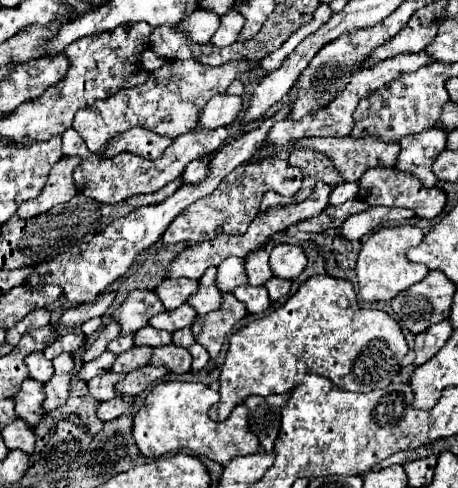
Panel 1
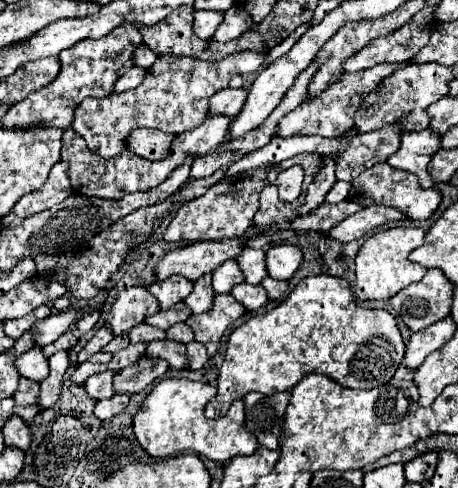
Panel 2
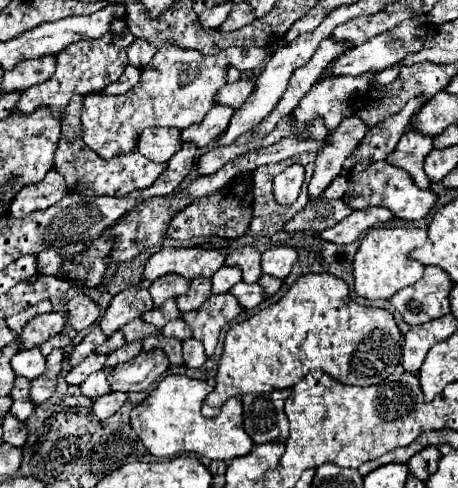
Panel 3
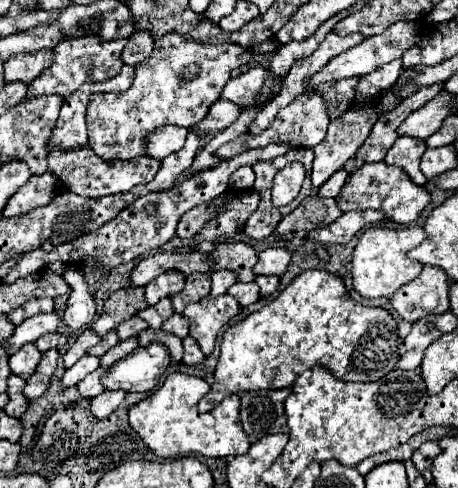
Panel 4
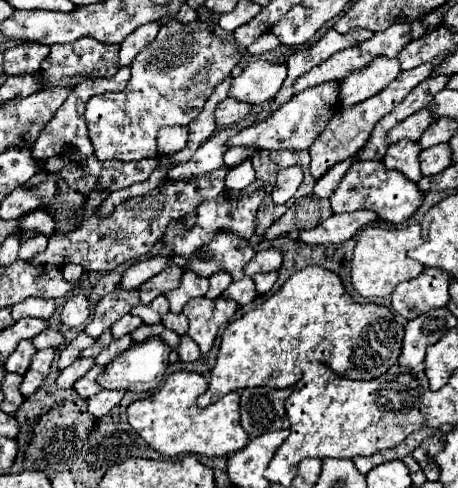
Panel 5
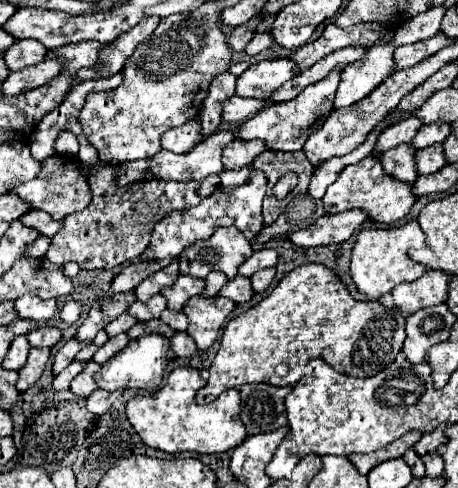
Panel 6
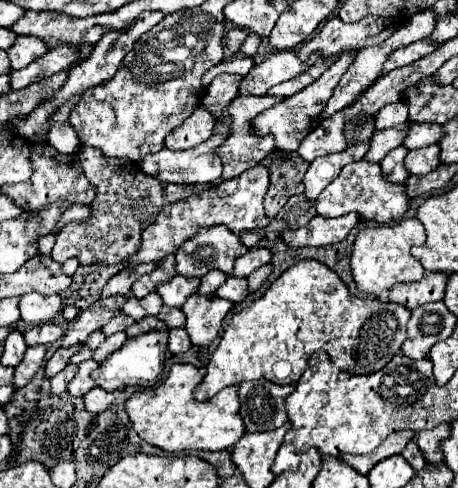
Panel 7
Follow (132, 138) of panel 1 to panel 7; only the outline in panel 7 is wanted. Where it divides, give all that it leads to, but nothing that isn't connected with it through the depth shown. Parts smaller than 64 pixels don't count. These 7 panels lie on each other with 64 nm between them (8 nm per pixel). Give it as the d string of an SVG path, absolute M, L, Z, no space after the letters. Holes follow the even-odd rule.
M200 104L200 108L196 108L196 112L192 112L192 116L188 116L188 120L184 120L180 128L176 128L166 136L164 144L170 150L188 150L208 140L214 134L214 128L216 128L216 116L212 116L212 112L208 112Z

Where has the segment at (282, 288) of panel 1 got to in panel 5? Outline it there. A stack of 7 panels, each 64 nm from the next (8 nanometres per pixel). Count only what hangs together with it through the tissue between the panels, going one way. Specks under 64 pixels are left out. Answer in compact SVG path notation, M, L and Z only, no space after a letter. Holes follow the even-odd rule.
M260 272L260 274L256 274L256 276L254 276L254 282L256 282L258 294L266 294L266 292L274 286L276 278L278 278L276 272Z

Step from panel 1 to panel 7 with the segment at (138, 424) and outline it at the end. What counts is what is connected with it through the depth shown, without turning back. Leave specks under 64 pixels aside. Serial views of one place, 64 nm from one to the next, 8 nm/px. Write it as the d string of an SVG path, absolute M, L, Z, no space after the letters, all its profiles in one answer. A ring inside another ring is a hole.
M174 364L168 378L154 390L134 392L126 400L126 414L136 430L136 434L152 446L166 452L182 450L226 450L244 434L244 424L240 426L240 404L238 388L228 386L222 394L212 400L198 402L192 390L200 384L202 374L192 364Z

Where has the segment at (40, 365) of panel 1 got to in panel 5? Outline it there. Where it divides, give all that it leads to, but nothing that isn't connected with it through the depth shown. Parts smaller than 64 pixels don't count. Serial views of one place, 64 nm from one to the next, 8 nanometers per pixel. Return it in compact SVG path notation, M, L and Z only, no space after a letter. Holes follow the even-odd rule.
M20 340L20 344L16 346L16 350L8 356L4 368L6 372L16 372L16 374L24 374L30 366L30 360L32 360L32 354L36 352L36 348L32 346L30 340Z

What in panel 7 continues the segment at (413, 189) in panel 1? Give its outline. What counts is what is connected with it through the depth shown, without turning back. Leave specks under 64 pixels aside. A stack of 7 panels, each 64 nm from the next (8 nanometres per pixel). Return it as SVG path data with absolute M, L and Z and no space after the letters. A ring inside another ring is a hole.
M358 160L358 162L344 166L342 172L338 174L338 178L332 180L320 192L320 196L314 200L314 204L316 204L316 214L320 214L324 218L334 218L334 216L342 216L348 212L356 212L362 220L376 220L376 222L388 224L392 220L402 218L402 214L408 208L408 198L406 198L402 184L392 184L382 178L380 164L370 164L366 160Z

